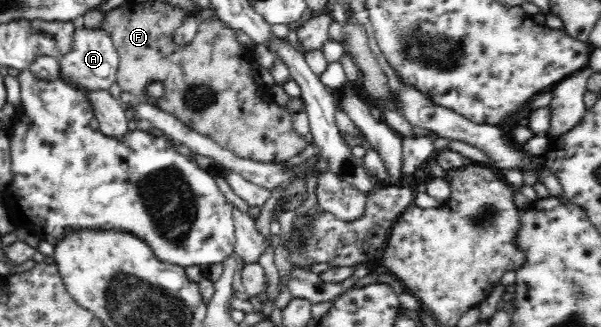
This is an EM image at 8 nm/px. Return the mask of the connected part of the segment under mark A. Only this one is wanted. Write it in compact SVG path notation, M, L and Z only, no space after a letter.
M81 21L75 23L76 28L72 33L71 51L63 54L59 60L61 68L60 79L78 90L101 91L107 90L117 82L119 66L118 53L110 38L110 33L98 26L94 29L85 28Z

